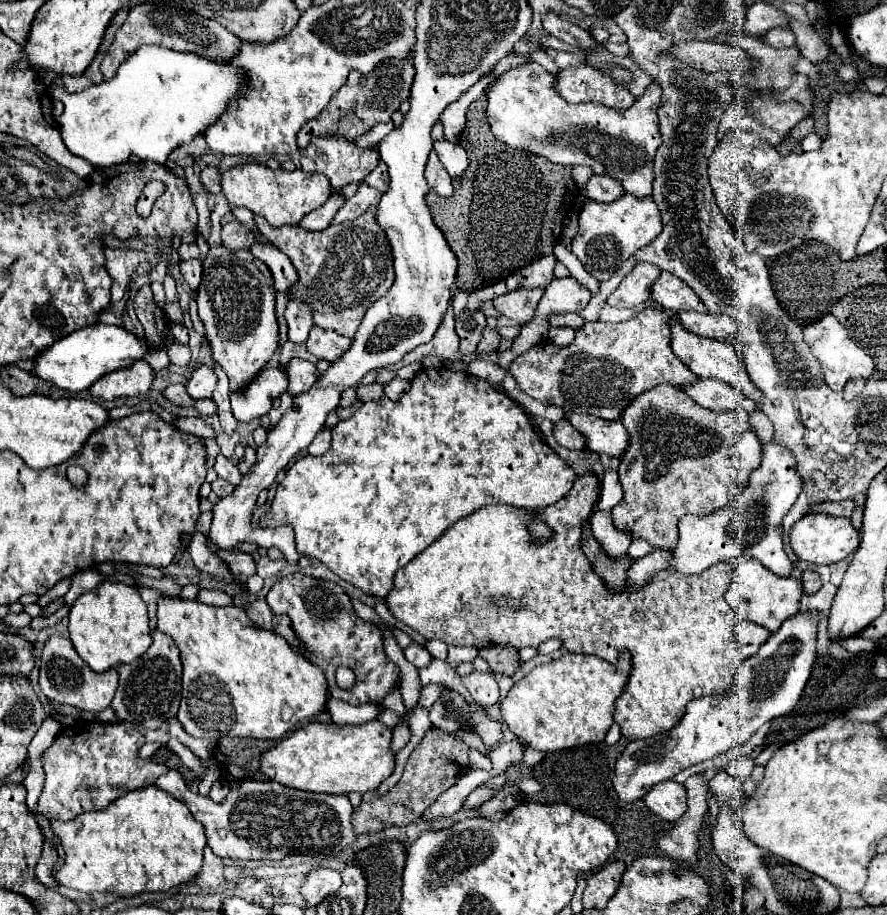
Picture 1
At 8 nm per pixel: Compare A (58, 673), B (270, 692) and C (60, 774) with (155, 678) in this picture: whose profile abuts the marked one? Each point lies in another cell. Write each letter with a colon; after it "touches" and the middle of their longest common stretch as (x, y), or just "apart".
A: touches (117, 686)
B: touches (181, 665)
C: touches (130, 722)

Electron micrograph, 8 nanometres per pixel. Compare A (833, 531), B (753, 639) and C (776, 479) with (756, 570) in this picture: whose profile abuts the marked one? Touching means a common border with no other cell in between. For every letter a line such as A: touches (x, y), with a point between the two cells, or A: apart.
A: apart
B: touches (757, 623)
C: touches (769, 570)

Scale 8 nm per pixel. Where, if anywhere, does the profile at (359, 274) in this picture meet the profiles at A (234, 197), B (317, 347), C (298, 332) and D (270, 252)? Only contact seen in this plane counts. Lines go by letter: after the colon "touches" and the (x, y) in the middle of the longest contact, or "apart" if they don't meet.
A: touches (274, 225)
B: touches (334, 330)
C: touches (308, 304)
D: touches (291, 263)

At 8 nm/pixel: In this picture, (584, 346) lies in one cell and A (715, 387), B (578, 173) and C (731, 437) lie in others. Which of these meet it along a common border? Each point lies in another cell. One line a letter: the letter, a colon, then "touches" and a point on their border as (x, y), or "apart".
A: touches (690, 383)
B: apart
C: touches (644, 391)

